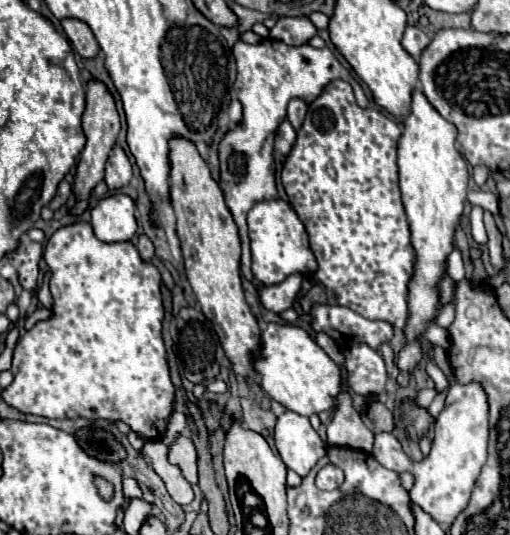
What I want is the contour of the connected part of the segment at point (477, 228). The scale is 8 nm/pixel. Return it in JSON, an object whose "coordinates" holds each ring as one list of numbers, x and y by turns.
{"coordinates":[[474,206,470,212,470,230,472,230,472,238,478,246,484,246,488,242,488,234,486,234,486,228,482,222,482,214,484,214,484,210,480,206]]}

